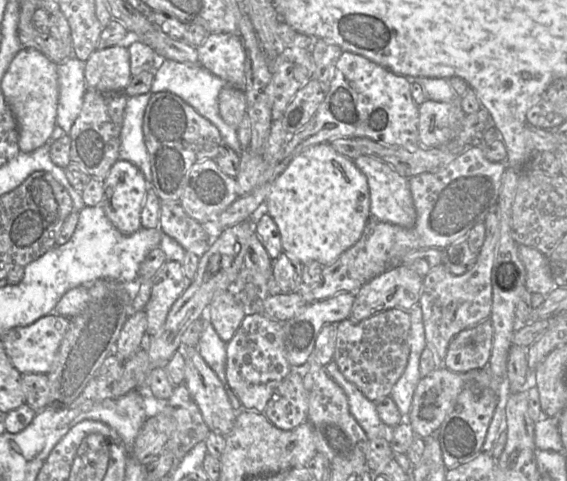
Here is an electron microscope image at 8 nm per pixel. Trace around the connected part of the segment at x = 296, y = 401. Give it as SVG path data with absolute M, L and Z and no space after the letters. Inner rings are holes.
M291 370L274 389L263 413L275 427L288 431L308 420L308 409L303 376Z

